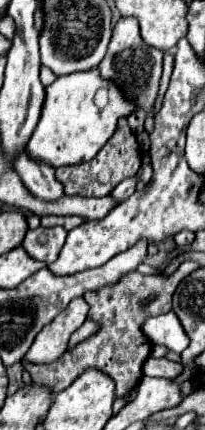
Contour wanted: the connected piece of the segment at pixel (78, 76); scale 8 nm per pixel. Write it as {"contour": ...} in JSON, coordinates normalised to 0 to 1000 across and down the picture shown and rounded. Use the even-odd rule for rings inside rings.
{"contour":[[[483,160],[298,174],[220,202],[220,216],[229,230],[210,240],[200,277],[161,305],[161,319],[132,333],[132,360],[249,388],[376,384],[454,370],[561,305],[571,277],[620,272],[639,258],[659,258],[659,240],[620,235],[561,195],[502,188]],[[502,198],[532,202],[532,240],[493,253],[463,244],[463,216]]]}

